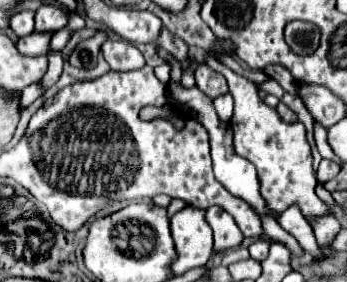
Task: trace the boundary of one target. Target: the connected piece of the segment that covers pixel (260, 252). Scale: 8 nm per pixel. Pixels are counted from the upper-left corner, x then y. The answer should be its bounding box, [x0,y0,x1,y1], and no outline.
[249,239,269,261]

